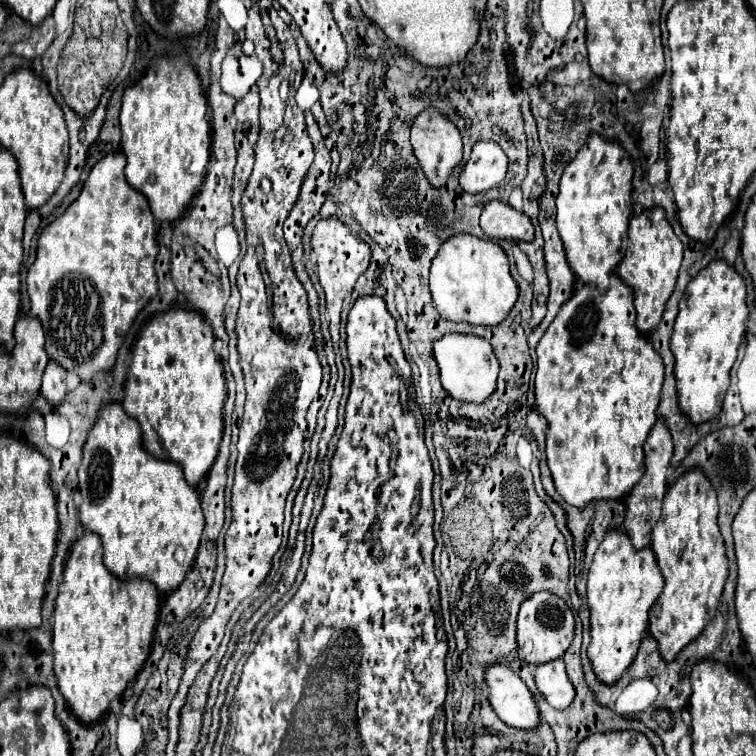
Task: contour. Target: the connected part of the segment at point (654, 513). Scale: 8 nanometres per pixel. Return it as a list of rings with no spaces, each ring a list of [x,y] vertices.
[[[658,421],[652,427],[652,431],[646,439],[646,445],[644,445],[644,469],[646,471],[644,471],[642,479],[636,483],[636,487],[630,491],[630,495],[624,499],[624,505],[626,505],[624,531],[636,549],[644,549],[650,545],[650,531],[662,511],[662,497],[666,493],[666,471],[670,467],[672,453],[674,453],[674,445],[672,445],[670,431],[664,425],[664,421]]]

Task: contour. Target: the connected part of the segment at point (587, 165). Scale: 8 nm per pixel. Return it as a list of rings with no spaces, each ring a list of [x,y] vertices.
[[[592,135],[578,151],[576,159],[568,163],[560,179],[556,225],[564,243],[568,267],[580,281],[598,291],[608,289],[610,275],[630,247],[628,221],[632,215],[632,175],[634,165],[628,159],[628,153],[620,149],[620,143]]]

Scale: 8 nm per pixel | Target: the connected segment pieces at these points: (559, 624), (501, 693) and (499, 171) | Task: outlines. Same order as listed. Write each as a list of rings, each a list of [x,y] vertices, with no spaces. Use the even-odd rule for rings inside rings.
[[[538,591],[532,593],[526,601],[522,601],[516,621],[516,643],[522,661],[540,665],[552,659],[560,659],[564,651],[570,647],[572,637],[574,637],[574,615],[558,595],[550,591]]]
[[[490,663],[486,669],[488,701],[504,723],[516,729],[534,729],[538,725],[538,707],[532,699],[526,683],[510,667],[500,663]]]
[[[482,139],[472,147],[468,163],[460,171],[460,187],[468,193],[486,193],[506,177],[508,157],[502,147]]]

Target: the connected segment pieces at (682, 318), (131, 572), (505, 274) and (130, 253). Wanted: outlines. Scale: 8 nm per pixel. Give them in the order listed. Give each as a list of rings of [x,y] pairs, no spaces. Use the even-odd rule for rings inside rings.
[[[712,261],[686,287],[678,305],[678,317],[670,339],[674,353],[674,377],[678,407],[690,423],[704,423],[722,411],[730,383],[730,369],[738,357],[748,319],[746,287],[742,277],[726,261]]]
[[[112,403],[98,413],[98,419],[90,429],[88,441],[84,445],[84,457],[78,469],[78,477],[82,493],[80,523],[86,531],[92,531],[100,537],[106,567],[122,581],[152,581],[162,593],[170,593],[172,589],[180,587],[192,567],[204,529],[200,499],[196,489],[184,483],[184,473],[180,471],[180,467],[176,467],[176,463],[160,461],[144,451],[140,425],[136,423],[136,419],[126,415],[122,405]]]
[[[470,233],[452,235],[442,243],[432,259],[430,291],[440,317],[486,327],[496,327],[506,319],[518,299],[518,287],[510,275],[504,249],[490,239],[480,239]]]
[[[114,153],[114,155],[106,155],[102,161],[98,161],[94,165],[94,169],[90,171],[90,177],[80,193],[80,197],[66,209],[64,215],[60,215],[58,219],[54,219],[40,235],[38,239],[38,253],[36,253],[36,261],[34,265],[30,267],[28,271],[28,295],[30,295],[30,301],[32,301],[32,309],[30,309],[30,315],[36,317],[46,333],[46,353],[50,355],[52,361],[56,361],[58,365],[62,365],[66,371],[76,371],[78,377],[82,381],[92,381],[92,377],[100,371],[110,371],[116,363],[116,355],[118,355],[118,349],[120,345],[124,343],[124,337],[128,333],[128,329],[132,327],[136,315],[142,311],[142,307],[156,295],[158,291],[158,285],[156,285],[156,269],[154,269],[154,263],[156,263],[156,257],[158,257],[158,239],[156,239],[156,221],[154,221],[154,215],[150,211],[150,205],[148,205],[148,199],[136,191],[134,187],[128,185],[126,177],[124,177],[124,167],[126,167],[126,159],[122,153]]]

